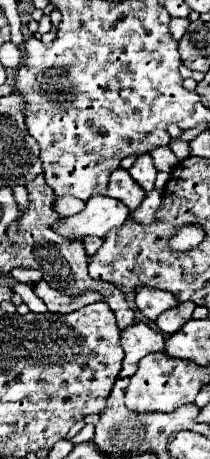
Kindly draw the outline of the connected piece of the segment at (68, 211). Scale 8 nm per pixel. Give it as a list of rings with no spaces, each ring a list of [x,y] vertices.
[[[56,197],[56,211],[62,215],[62,217],[70,217],[70,215],[76,215],[84,209],[84,201],[80,199],[74,199],[74,197]]]

